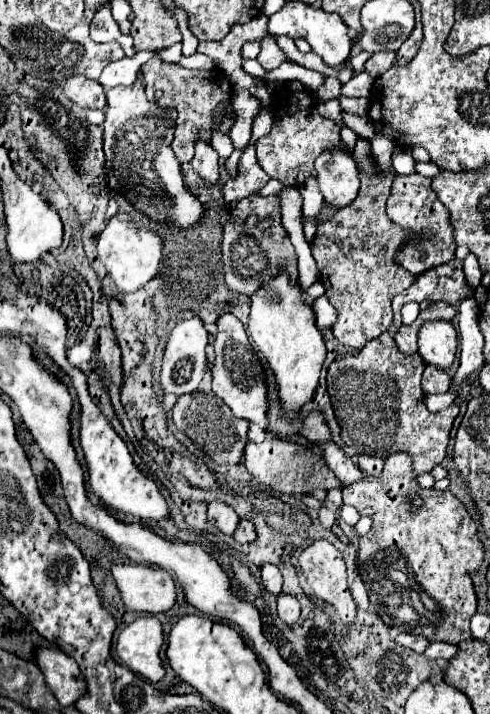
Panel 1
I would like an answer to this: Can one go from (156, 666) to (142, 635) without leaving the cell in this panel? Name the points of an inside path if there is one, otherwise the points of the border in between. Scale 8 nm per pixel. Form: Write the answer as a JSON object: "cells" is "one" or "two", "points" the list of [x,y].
{"cells":"one","points":[[149,650]]}

